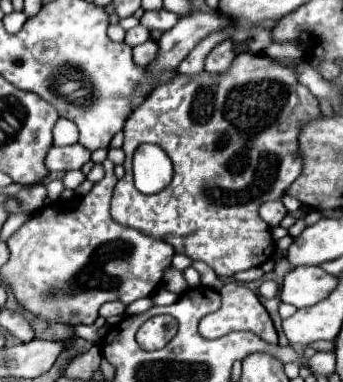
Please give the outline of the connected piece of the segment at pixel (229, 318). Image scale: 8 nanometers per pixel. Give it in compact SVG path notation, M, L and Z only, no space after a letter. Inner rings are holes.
M227 283L221 291L221 297L223 297L223 305L217 313L211 313L207 315L201 323L199 323L199 333L207 339L217 339L225 333L231 333L231 331L251 331L255 335L259 335L263 341L267 343L273 343L277 345L277 331L273 327L273 321L269 317L269 313L265 311L265 307L259 303L259 297L243 287L243 285L237 285L237 283Z

